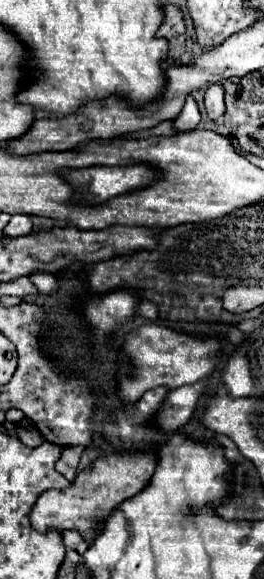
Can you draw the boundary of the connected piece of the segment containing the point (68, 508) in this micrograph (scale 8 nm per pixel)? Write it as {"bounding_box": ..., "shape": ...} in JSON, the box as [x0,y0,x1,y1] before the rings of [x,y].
{"bounding_box":[31,452,155,544],"shape":[[[115,452],[107,454],[107,458],[97,458],[91,466],[81,470],[69,488],[65,490],[45,490],[31,514],[31,526],[37,532],[63,532],[63,530],[77,530],[89,544],[95,538],[95,524],[115,508],[115,504],[131,498],[135,492],[145,488],[151,472],[155,468],[155,456],[151,452],[135,452],[135,456],[119,456]]]}

